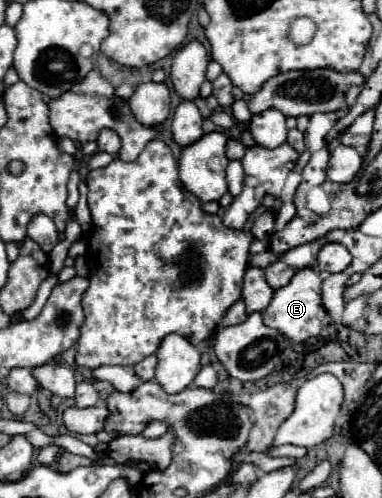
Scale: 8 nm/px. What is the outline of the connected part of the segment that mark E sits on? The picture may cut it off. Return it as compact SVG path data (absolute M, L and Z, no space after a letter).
M302 268L292 276L292 280L286 286L274 290L272 302L262 312L264 324L280 330L292 342L304 342L312 336L318 336L320 328L322 328L322 322L318 318L318 310L322 306L320 296L322 296L322 278L320 278L320 274L314 268Z

